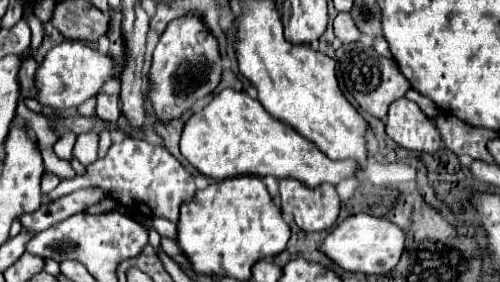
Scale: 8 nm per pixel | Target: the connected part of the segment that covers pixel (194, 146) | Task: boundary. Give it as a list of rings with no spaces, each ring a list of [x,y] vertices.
[[[232,89],[220,91],[202,111],[190,115],[182,131],[180,151],[202,175],[212,177],[212,179],[228,179],[228,177],[238,177],[238,175],[256,175],[256,177],[272,175],[276,179],[296,179],[296,181],[304,181],[308,187],[316,187],[324,183],[338,185],[342,179],[358,177],[356,161],[328,159],[314,143],[310,143],[308,139],[298,135],[294,129],[290,129],[288,125],[268,115],[262,109],[262,103],[258,99],[252,99],[244,91],[232,91]]]

